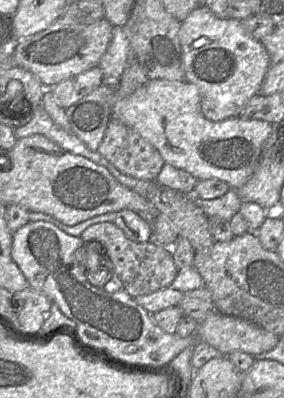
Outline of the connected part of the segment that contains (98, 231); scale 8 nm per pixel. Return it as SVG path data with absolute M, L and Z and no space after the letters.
M113 222L93 224L86 228L80 237L84 242L96 243L95 245L89 243L86 249L93 247L90 251L101 252L105 250L105 253L111 259L114 265L114 275L112 282L109 282L108 286L104 288L109 293L123 289L132 298L147 295L169 287L178 273L171 254L171 248L159 245L153 240L148 242L132 241Z

